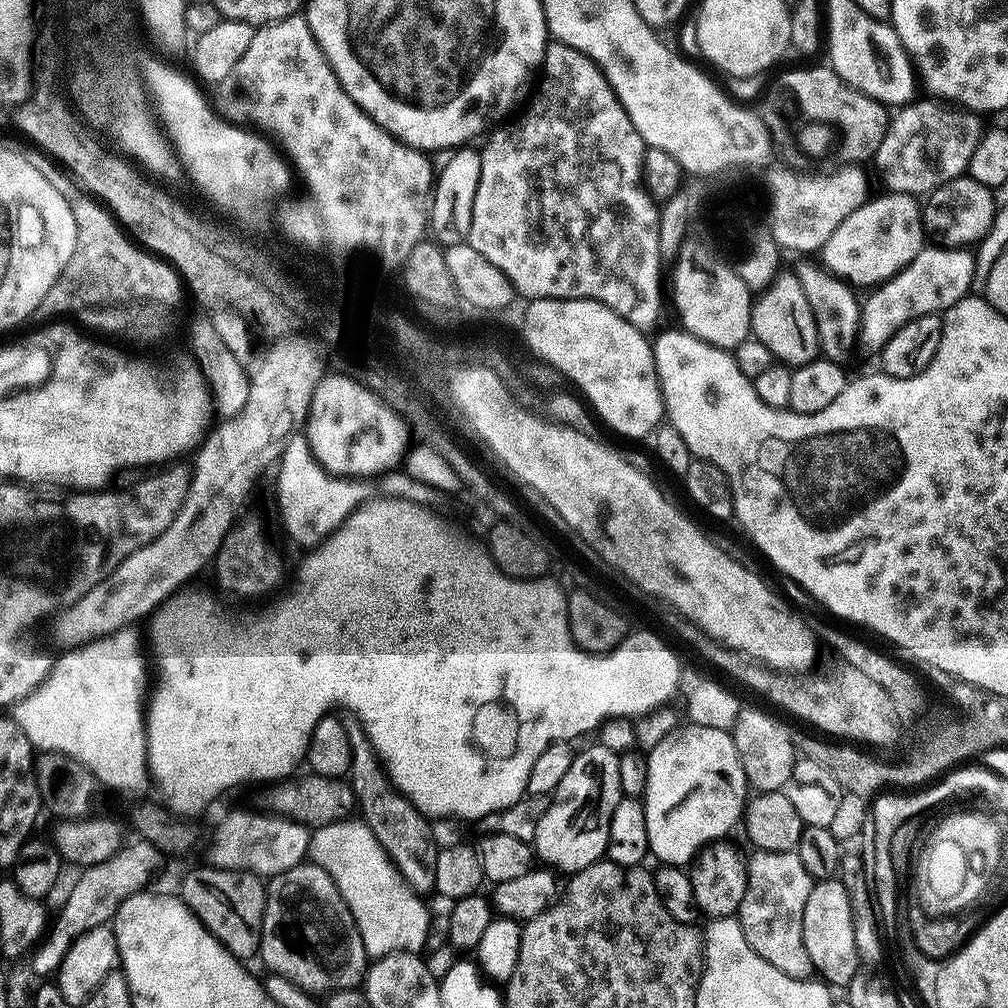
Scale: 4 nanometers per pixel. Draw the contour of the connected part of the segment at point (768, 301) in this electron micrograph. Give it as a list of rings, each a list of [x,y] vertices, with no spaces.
[[[781,271],[773,278],[771,286],[755,299],[752,306],[751,335],[762,342],[762,346],[770,350],[772,357],[785,366],[809,364],[821,355],[816,316],[810,302],[806,302],[802,282],[798,282],[795,271]]]

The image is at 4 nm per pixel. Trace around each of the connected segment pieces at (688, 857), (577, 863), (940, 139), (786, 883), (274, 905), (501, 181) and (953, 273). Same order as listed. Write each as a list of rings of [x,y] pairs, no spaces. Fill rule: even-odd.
[[[685,723],[685,728],[668,732],[649,752],[648,777],[643,794],[644,813],[646,814],[646,838],[649,853],[660,859],[661,865],[691,865],[697,852],[716,839],[723,839],[732,827],[741,823],[744,805],[750,796],[750,785],[742,770],[738,750],[732,741],[732,733],[727,728],[714,730],[714,726],[698,726]]]
[[[599,742],[576,752],[570,770],[566,770],[562,782],[558,782],[548,808],[538,822],[534,852],[549,864],[545,864],[549,869],[563,874],[581,872],[607,853],[610,818],[614,818],[614,806],[618,806],[622,799],[618,782],[619,761],[617,753]]]
[[[932,98],[923,99],[903,105],[897,111],[900,113],[889,119],[888,129],[874,157],[874,164],[884,175],[883,187],[887,191],[905,192],[917,198],[965,175],[974,146],[978,146],[982,135],[979,115],[953,110]]]
[[[753,851],[747,857],[748,881],[746,894],[740,903],[738,919],[746,942],[770,966],[782,970],[795,980],[811,980],[814,973],[810,954],[806,954],[806,942],[802,934],[802,914],[806,910],[806,898],[810,898],[814,879],[802,864],[797,851]]]
[[[301,862],[298,866],[294,866],[282,874],[271,877],[267,881],[266,895],[264,898],[264,921],[262,922],[262,930],[260,931],[260,950],[258,956],[259,959],[264,959],[265,966],[269,968],[267,971],[271,975],[286,978],[294,986],[298,986],[303,992],[307,992],[309,996],[315,996],[317,998],[324,998],[331,993],[341,992],[347,988],[359,989],[370,963],[368,951],[362,946],[362,938],[360,937],[358,926],[352,917],[352,911],[346,906],[346,902],[338,890],[338,886],[334,886],[334,882],[330,878],[330,874],[326,874],[326,870],[322,870],[317,864],[311,862]]]
[[[559,42],[549,43],[548,47],[544,49],[544,63],[542,71],[538,76],[538,83],[535,85],[534,91],[531,93],[532,105],[524,112],[524,117],[521,120],[516,120],[513,124],[509,122],[501,123],[499,126],[493,127],[487,133],[488,141],[485,142],[484,148],[479,149],[480,154],[480,177],[478,178],[478,190],[474,194],[474,210],[470,218],[470,234],[466,243],[474,246],[474,250],[478,250],[478,254],[482,254],[482,258],[486,258],[486,262],[494,262],[494,266],[498,266],[498,270],[502,270],[502,274],[506,274],[508,281],[512,283],[513,289],[517,293],[520,292],[524,296],[528,296],[529,301],[534,300],[596,300],[600,304],[605,304],[610,310],[614,310],[626,322],[630,322],[630,326],[634,326],[640,332],[645,334],[651,333],[651,328],[655,326],[660,320],[660,267],[662,261],[660,258],[660,251],[658,250],[658,234],[660,233],[660,208],[657,201],[649,195],[648,189],[645,187],[645,182],[642,179],[644,175],[644,156],[646,145],[644,139],[638,134],[638,130],[630,122],[628,112],[620,105],[619,98],[614,94],[614,90],[610,86],[607,77],[604,76],[604,71],[586,54],[578,50],[561,44]]]
[[[926,246],[904,267],[901,272],[873,287],[860,306],[858,348],[878,354],[914,318],[934,316],[954,306],[962,297],[969,295],[972,275],[976,272],[976,260],[971,251],[947,246]]]

